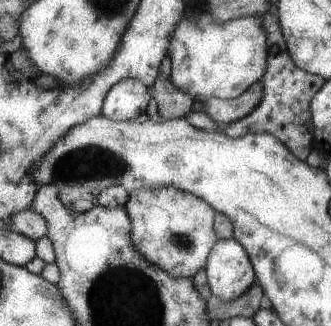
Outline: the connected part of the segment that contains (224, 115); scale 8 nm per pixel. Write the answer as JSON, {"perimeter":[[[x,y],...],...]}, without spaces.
{"perimeter":[[[261,79],[236,98],[207,98],[203,112],[206,112],[212,120],[216,120],[222,127],[225,127],[249,115],[261,103],[264,96],[265,88]]]}

